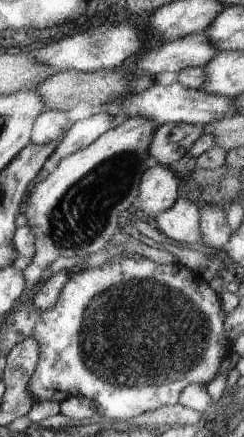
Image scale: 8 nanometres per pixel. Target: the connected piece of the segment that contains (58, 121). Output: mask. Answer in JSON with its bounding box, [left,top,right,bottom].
[31,110,70,145]

